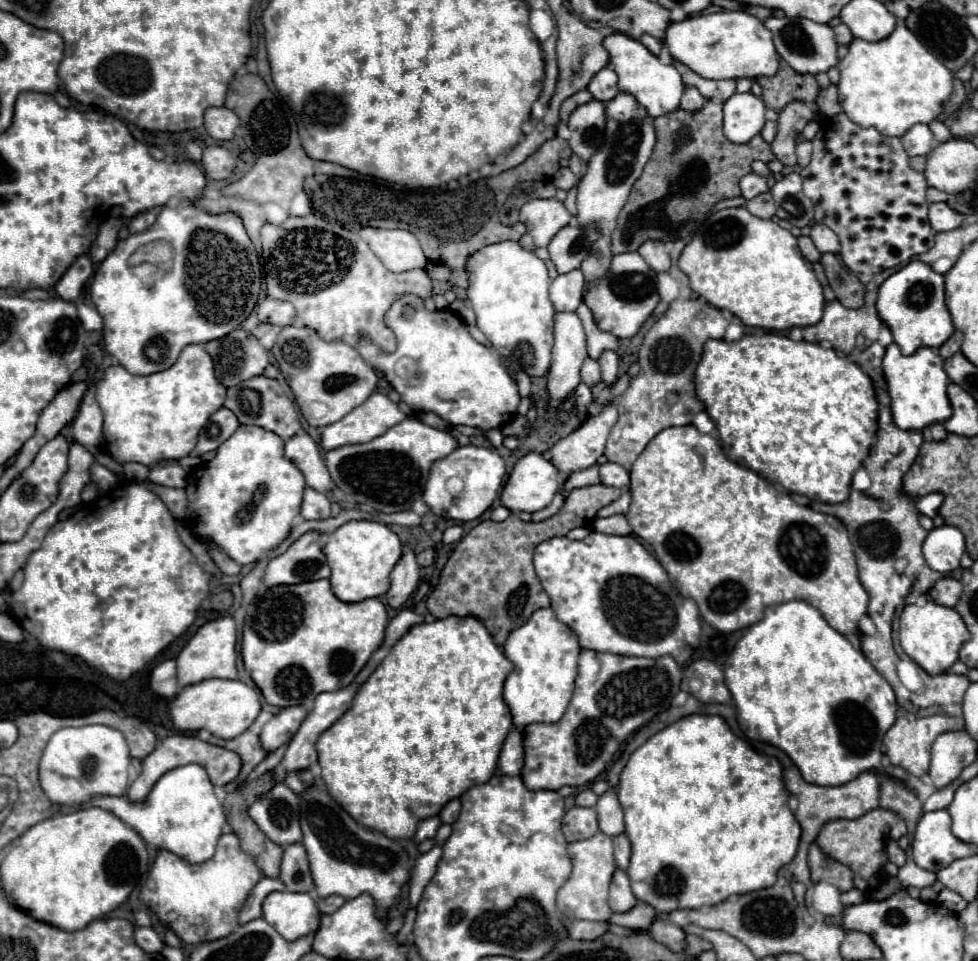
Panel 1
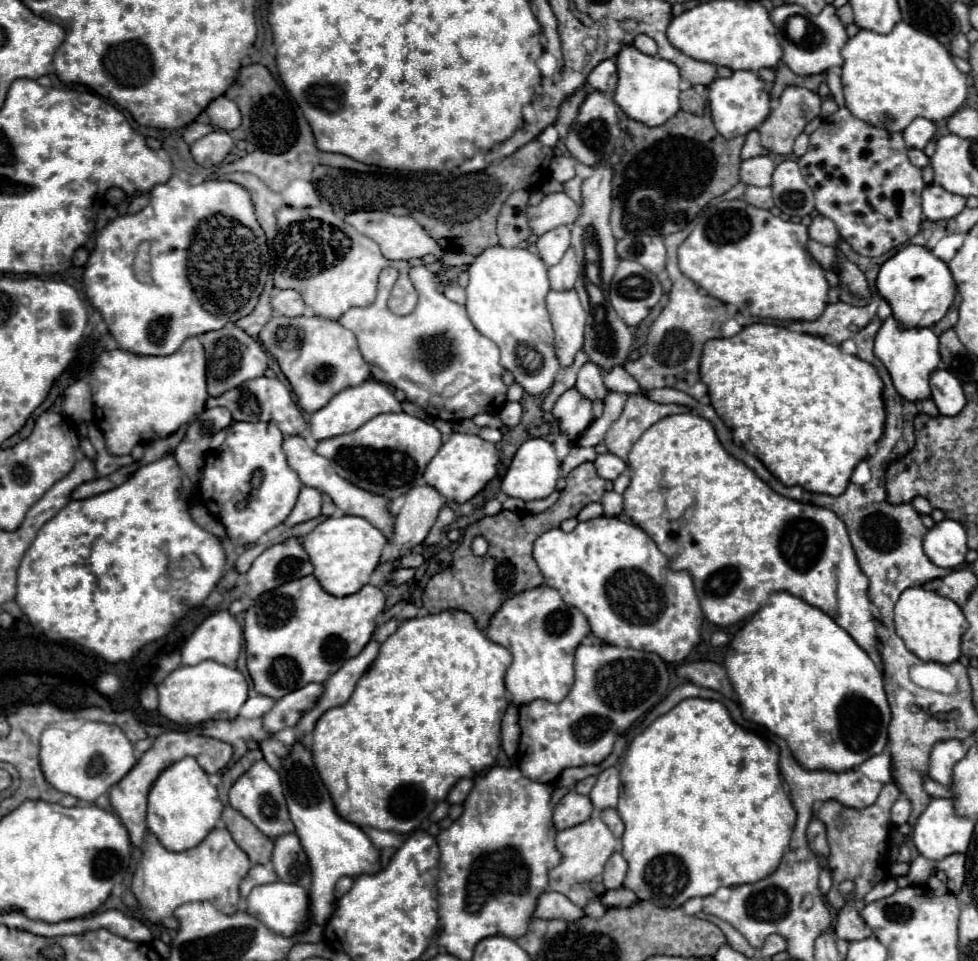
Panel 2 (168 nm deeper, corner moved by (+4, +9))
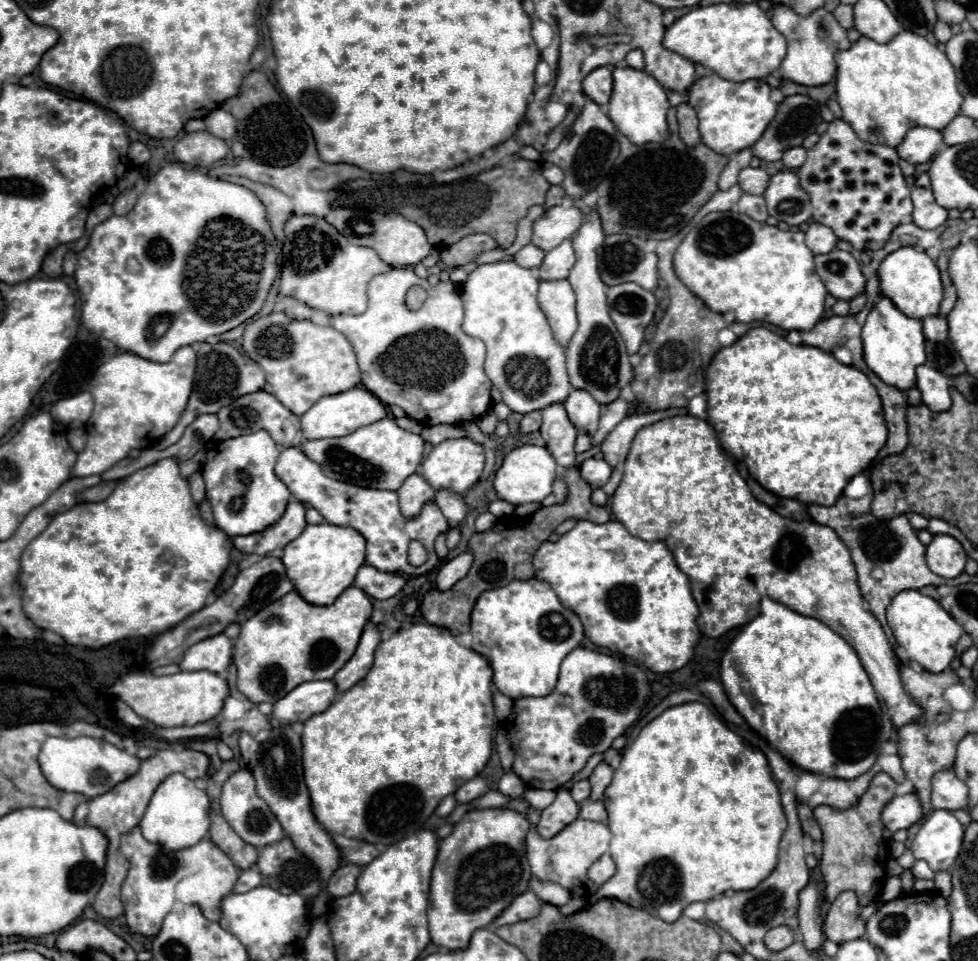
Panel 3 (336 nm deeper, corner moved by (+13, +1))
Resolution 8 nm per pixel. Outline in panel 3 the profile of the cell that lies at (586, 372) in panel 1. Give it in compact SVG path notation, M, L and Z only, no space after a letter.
M572 389L572 393L564 401L564 407L578 429L588 431L590 435L596 431L602 405L588 391Z

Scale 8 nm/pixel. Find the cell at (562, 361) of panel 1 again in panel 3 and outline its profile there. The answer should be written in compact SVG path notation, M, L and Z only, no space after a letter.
M540 281L538 305L544 311L558 345L568 347L578 329L576 297L568 281Z

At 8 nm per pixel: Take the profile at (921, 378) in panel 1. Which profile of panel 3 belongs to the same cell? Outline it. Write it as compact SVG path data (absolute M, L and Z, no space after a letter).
M882 297L880 303L870 311L864 329L862 329L862 343L864 343L864 361L866 365L888 385L908 391L916 385L916 367L926 363L926 341L922 333L922 321L910 319L896 309L896 305Z

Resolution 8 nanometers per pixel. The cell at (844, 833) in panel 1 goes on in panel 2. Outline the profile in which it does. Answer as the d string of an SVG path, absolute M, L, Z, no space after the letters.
M895 783L883 785L879 799L863 809L851 809L837 801L825 801L821 809L817 811L817 817L827 825L827 839L831 853L827 857L827 863L831 867L833 885L827 893L827 901L841 909L845 905L845 899L839 893L839 883L845 879L851 879L855 883L855 901L861 903L863 897L871 891L873 885L883 881L887 877L887 835L889 835L889 811L893 803L899 799L901 791Z

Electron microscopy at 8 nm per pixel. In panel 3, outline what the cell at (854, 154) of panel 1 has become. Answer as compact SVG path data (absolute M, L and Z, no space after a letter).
M844 119L828 123L826 133L808 149L804 165L796 171L800 187L812 201L812 219L828 225L838 239L848 241L856 251L882 249L892 237L892 231L912 219L910 187L898 161L896 149L858 139Z

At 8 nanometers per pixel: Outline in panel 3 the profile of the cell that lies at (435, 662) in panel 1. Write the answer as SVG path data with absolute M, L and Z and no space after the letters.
M416 623L408 629L400 629L390 639L382 641L376 647L374 665L370 667L368 675L360 683L356 683L352 689L340 693L336 697L336 701L324 713L318 713L304 723L302 767L304 767L304 781L306 781L306 785L310 789L310 797L312 797L312 811L316 815L318 823L332 835L354 837L358 841L366 841L366 843L374 843L374 845L378 845L378 843L392 845L392 843L402 841L404 837L414 835L428 821L428 817L434 813L438 803L444 797L452 795L460 785L464 785L464 781L470 781L472 777L480 775L490 759L492 735L496 729L496 715L494 715L494 707L492 707L492 675L494 675L494 671L492 671L490 661L484 655L476 653L474 649L462 647L446 627L438 627L438 625L430 625L430 623Z

